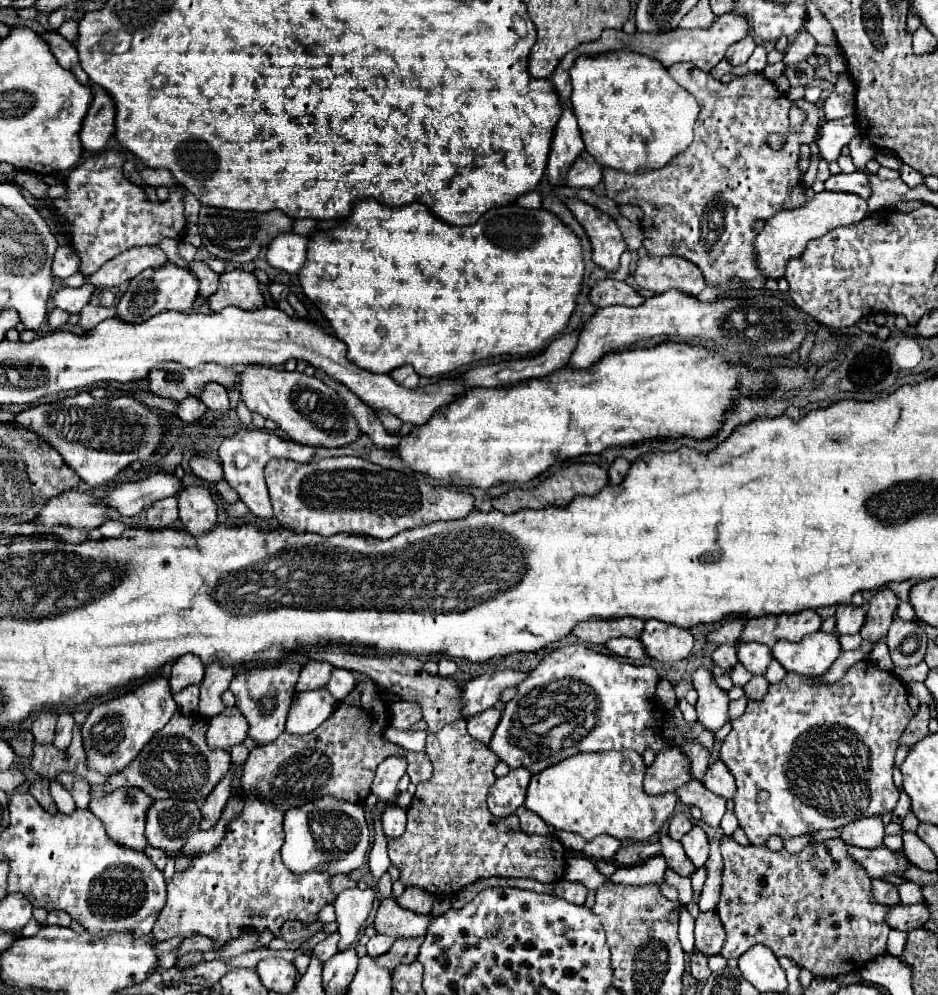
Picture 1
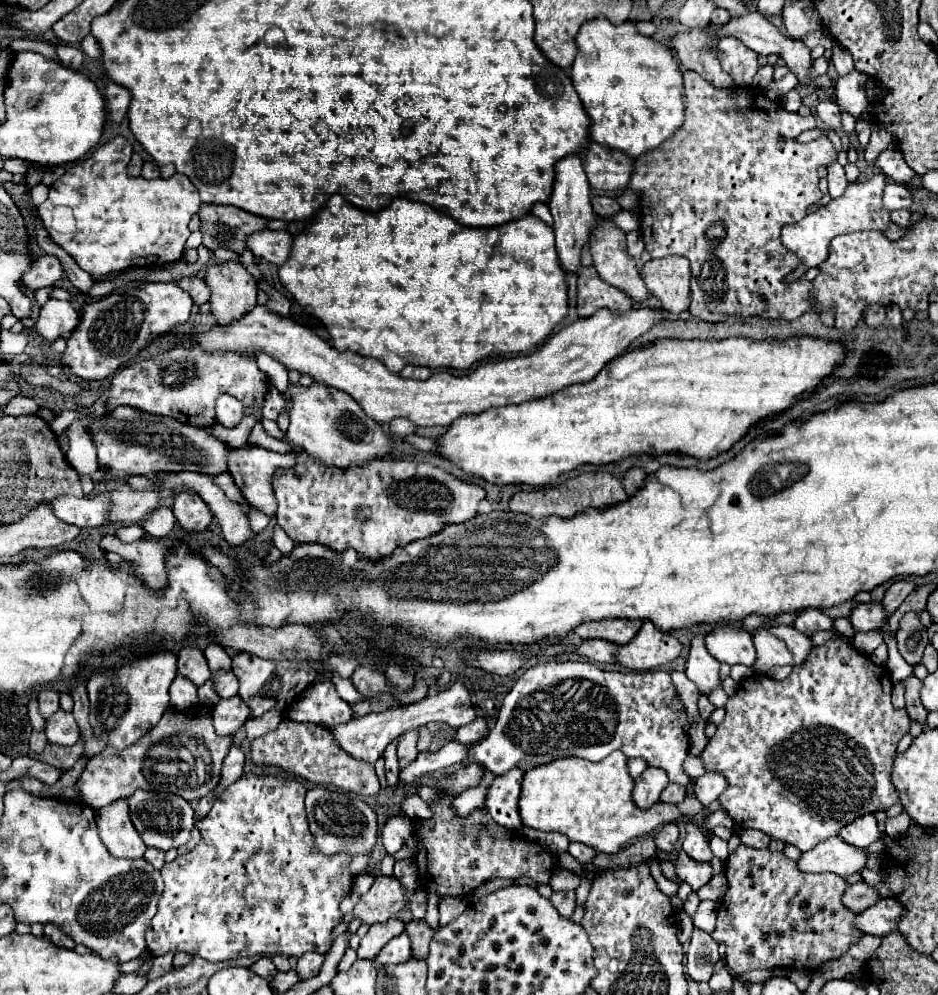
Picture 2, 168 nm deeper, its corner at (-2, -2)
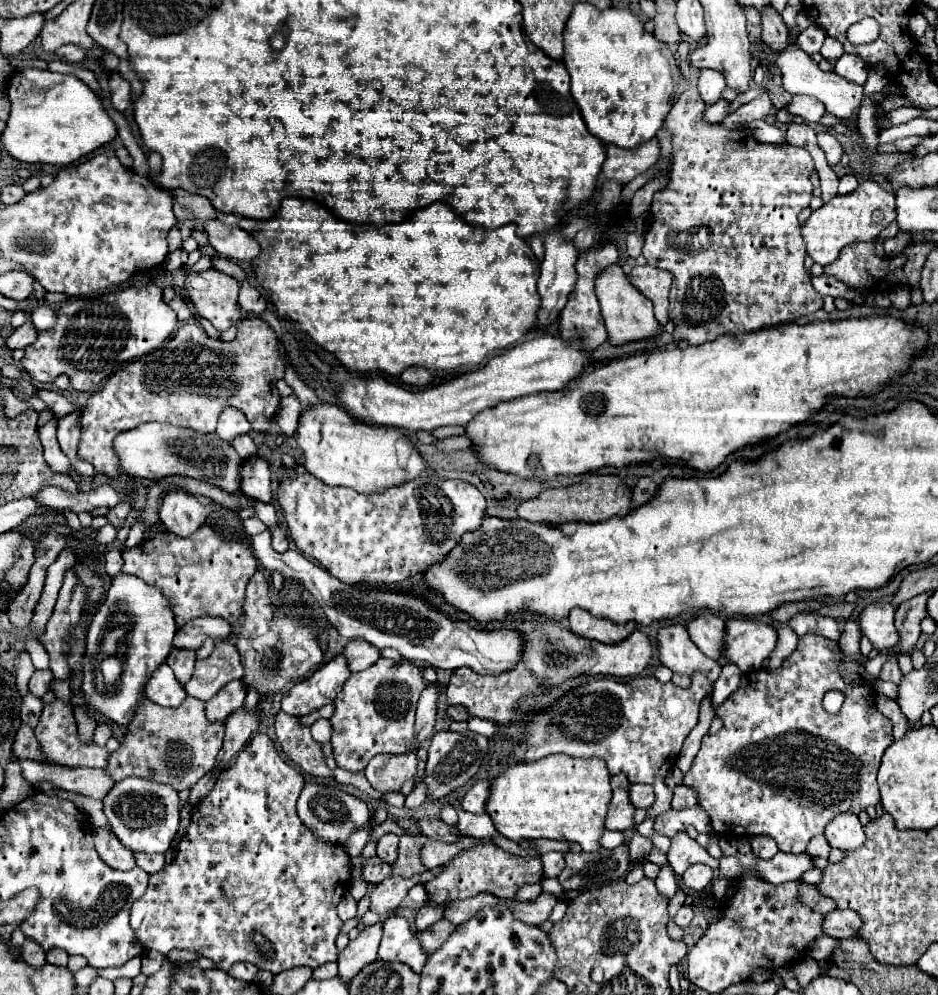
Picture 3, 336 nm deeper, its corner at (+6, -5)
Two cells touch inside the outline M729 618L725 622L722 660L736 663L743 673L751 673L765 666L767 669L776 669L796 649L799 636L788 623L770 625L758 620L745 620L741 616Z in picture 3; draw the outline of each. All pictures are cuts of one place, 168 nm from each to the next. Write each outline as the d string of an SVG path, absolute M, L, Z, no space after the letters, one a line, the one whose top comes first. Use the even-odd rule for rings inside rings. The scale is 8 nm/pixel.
M729 617L725 622L722 660L736 663L743 673L751 673L766 666L767 658L775 650L778 633L773 625L758 620L745 620L743 617Z
M775 623L773 628L778 633L778 640L775 650L767 658L767 669L776 669L781 666L785 658L796 649L799 640L799 636L788 626L788 623Z

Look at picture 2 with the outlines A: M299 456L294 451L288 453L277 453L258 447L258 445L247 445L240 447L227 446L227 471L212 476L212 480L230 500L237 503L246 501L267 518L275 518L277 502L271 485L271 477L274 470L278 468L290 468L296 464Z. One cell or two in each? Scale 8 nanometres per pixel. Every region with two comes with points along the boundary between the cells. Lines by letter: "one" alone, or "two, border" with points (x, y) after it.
A: two, border (227, 471), (235, 486), (245, 500)

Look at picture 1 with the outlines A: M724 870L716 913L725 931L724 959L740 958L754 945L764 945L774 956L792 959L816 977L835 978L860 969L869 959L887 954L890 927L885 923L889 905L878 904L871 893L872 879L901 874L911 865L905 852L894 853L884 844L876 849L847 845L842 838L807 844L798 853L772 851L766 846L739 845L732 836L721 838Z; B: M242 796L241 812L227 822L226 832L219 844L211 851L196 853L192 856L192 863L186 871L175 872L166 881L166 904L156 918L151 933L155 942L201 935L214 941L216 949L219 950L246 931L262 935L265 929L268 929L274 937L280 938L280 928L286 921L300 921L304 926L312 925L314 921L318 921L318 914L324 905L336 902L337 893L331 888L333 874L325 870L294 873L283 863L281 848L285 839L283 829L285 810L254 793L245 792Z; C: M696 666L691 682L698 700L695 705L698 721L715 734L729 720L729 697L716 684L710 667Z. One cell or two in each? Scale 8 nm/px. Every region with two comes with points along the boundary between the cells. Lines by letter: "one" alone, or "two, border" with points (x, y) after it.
A: two, border (847, 845), (846, 854), (872, 878)
B: one
C: one

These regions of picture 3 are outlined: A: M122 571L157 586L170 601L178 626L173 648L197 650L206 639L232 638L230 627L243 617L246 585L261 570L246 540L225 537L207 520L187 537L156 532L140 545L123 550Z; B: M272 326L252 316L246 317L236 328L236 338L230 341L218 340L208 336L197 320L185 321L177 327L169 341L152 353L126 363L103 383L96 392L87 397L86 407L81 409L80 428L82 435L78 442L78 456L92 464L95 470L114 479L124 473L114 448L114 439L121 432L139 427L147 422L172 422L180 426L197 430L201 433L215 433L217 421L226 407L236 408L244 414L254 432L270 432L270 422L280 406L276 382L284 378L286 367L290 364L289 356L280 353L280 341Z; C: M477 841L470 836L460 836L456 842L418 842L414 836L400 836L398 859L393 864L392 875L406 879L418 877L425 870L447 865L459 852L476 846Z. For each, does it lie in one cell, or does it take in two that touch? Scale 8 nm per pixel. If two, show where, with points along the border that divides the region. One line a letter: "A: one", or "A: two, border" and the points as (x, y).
A: two, border (230, 625), (221, 617), (205, 615), (194, 617), (178, 627)
B: one
C: two, border (426, 844), (419, 854), (419, 860), (427, 869)

